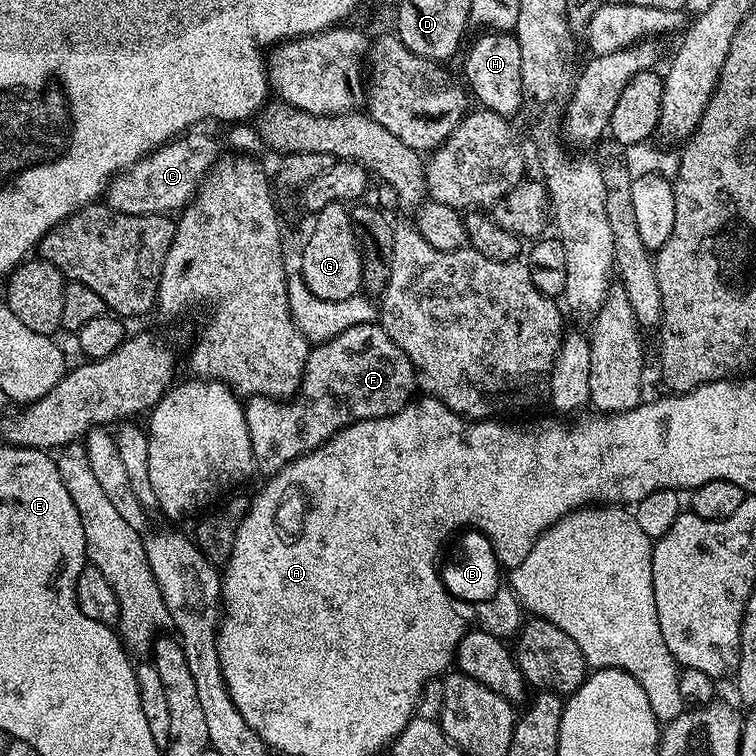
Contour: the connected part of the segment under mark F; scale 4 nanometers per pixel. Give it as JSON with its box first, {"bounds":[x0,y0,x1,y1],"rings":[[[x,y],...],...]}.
{"bounds":[244,323,417,477],"rings":[[[379,323],[352,326],[333,340],[317,343],[309,351],[300,391],[295,396],[287,402],[254,396],[244,404],[255,471],[264,472],[265,477],[275,476],[287,464],[322,447],[351,424],[402,410],[417,388],[410,358]]]}

